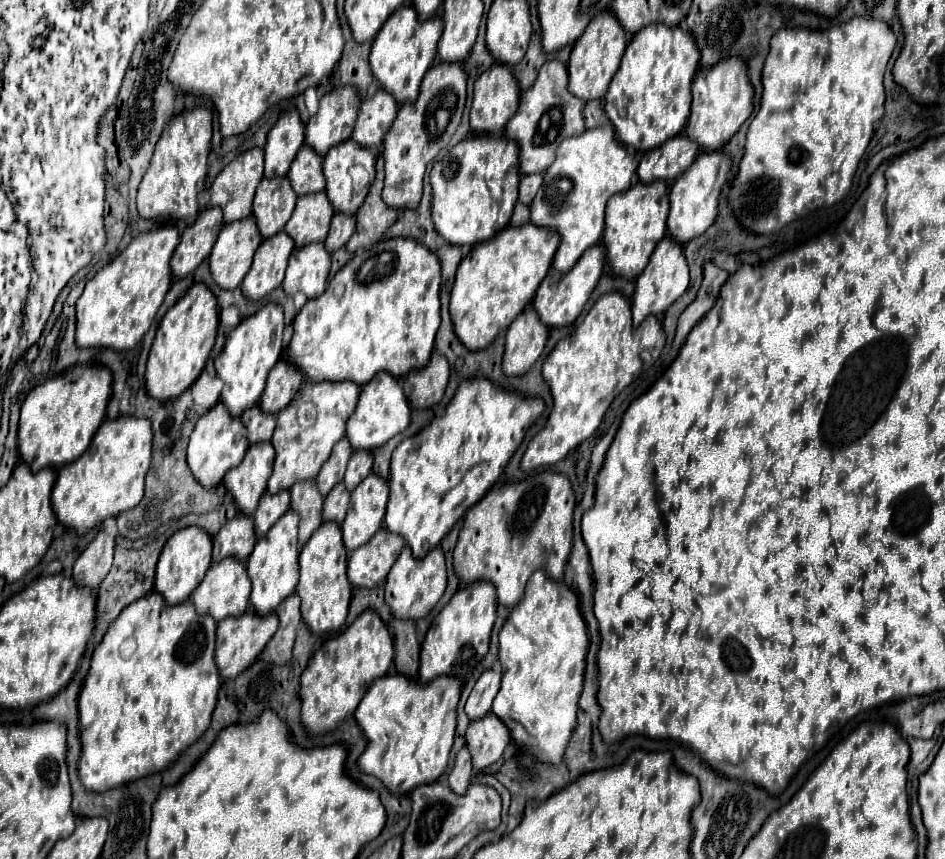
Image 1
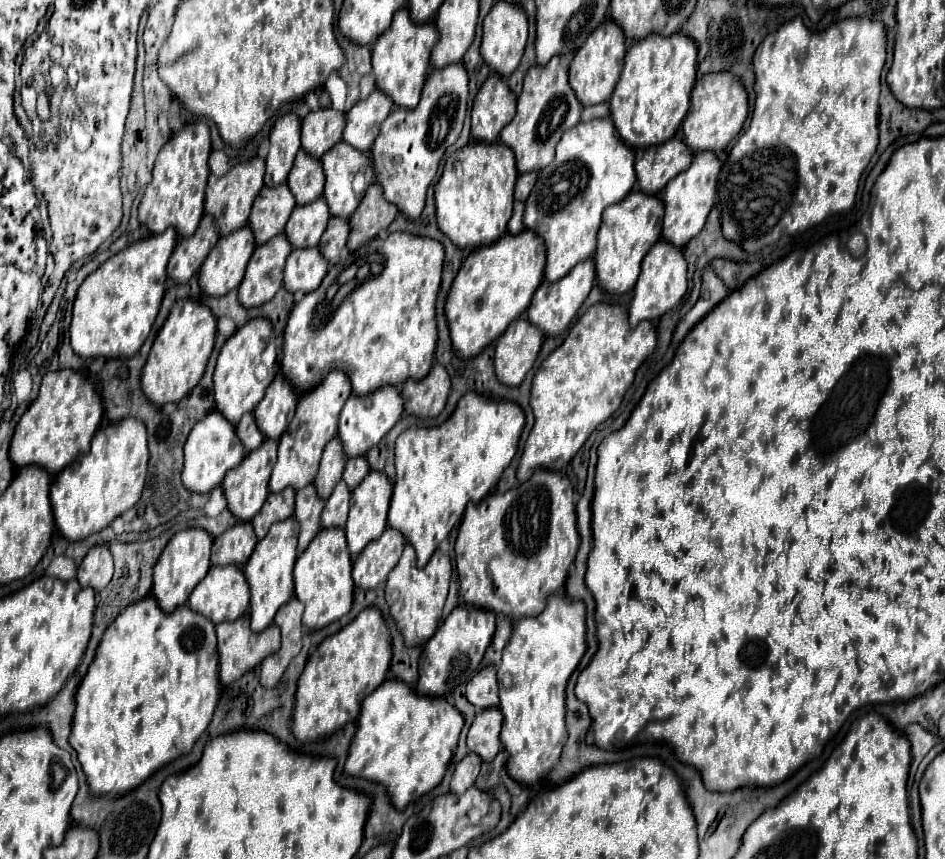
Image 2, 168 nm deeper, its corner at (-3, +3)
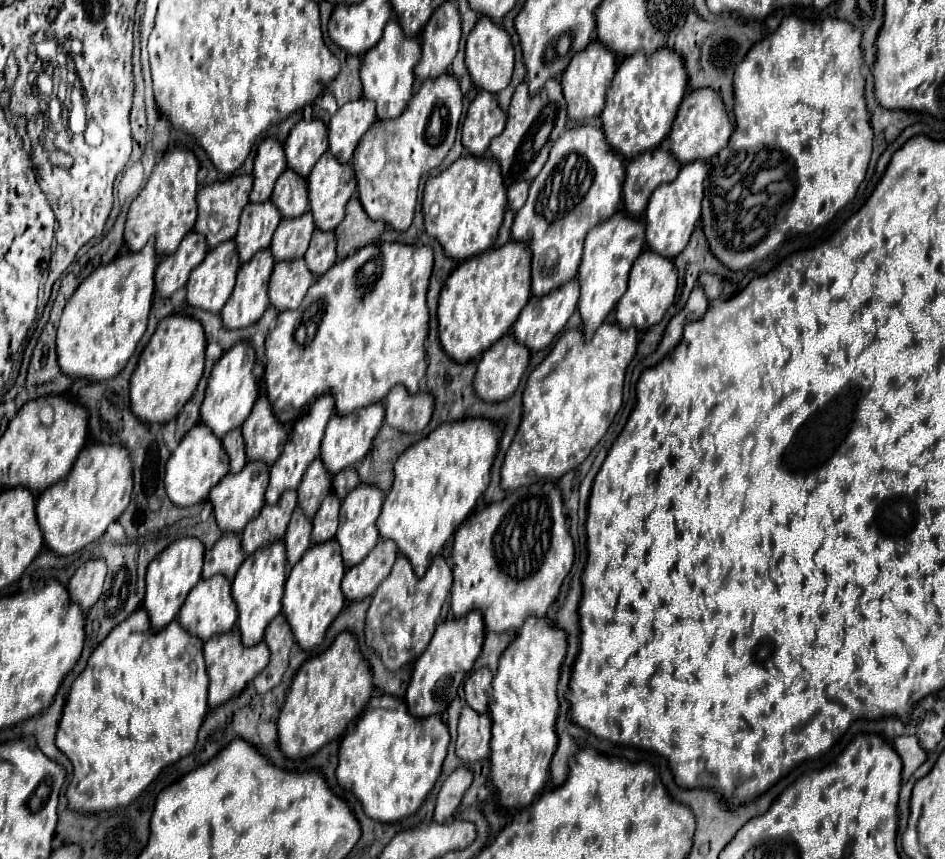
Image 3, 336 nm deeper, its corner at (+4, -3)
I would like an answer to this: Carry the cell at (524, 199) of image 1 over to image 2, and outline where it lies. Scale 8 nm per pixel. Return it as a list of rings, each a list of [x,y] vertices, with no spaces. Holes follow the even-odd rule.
[[[536,171],[522,173],[522,175],[518,177],[516,191],[514,191],[514,197],[516,197],[518,201],[526,201],[526,199],[528,199],[528,195],[530,195],[530,191],[532,191],[534,183],[536,183],[536,177],[538,177],[538,173],[536,173]]]

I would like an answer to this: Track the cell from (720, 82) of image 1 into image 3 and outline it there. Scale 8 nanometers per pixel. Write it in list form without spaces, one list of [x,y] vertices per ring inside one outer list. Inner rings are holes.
[[[711,89],[689,91],[685,95],[683,103],[679,105],[677,117],[675,117],[671,133],[669,133],[671,155],[677,157],[677,161],[681,165],[697,161],[697,159],[707,161],[707,159],[715,157],[719,153],[719,149],[723,149],[723,145],[727,145],[731,131],[733,131],[733,125],[725,113],[721,97],[715,91],[711,91]]]

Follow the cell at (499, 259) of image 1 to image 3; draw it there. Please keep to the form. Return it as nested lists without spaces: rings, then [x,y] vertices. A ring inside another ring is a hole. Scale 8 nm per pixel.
[[[509,241],[479,257],[463,261],[445,281],[439,295],[439,341],[449,359],[467,363],[507,333],[531,297],[531,251]]]

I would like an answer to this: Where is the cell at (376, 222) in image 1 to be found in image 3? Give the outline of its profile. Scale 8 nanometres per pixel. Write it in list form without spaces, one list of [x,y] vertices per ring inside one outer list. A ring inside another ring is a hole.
[[[355,193],[347,203],[347,213],[341,225],[335,229],[337,237],[337,259],[349,257],[351,253],[359,251],[361,247],[373,243],[385,229],[383,221],[373,221],[361,207],[359,195]]]

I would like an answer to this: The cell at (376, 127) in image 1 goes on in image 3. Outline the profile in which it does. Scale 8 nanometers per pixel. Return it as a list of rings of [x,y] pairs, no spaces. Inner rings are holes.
[[[357,99],[337,109],[327,125],[327,135],[329,151],[339,163],[351,161],[359,139],[375,121],[375,103],[369,99]]]

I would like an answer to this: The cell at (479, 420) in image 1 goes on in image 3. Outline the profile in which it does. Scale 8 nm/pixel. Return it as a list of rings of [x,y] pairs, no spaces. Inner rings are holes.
[[[465,419],[455,423],[443,423],[425,439],[411,445],[395,463],[395,481],[385,497],[383,511],[376,526],[383,539],[395,541],[397,549],[411,561],[415,575],[423,577],[427,565],[441,553],[445,541],[455,533],[455,529],[469,517],[477,499],[483,495],[491,481],[491,465],[497,453],[501,437],[501,427],[489,419]]]

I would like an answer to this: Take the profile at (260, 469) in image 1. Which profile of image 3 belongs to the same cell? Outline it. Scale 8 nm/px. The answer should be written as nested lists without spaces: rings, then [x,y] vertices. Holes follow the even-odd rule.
[[[249,461],[239,473],[229,473],[215,485],[209,493],[209,501],[213,505],[213,513],[217,519],[217,525],[225,533],[241,533],[245,525],[255,519],[263,507],[263,495],[269,483],[269,467],[263,461]]]

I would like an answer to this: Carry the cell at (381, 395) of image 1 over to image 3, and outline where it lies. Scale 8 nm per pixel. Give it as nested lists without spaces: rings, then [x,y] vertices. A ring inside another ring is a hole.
[[[373,403],[369,407],[357,409],[347,417],[333,415],[327,429],[325,429],[325,435],[323,435],[323,441],[321,441],[321,455],[319,455],[319,459],[323,461],[327,473],[335,475],[335,473],[339,473],[347,467],[357,465],[369,453],[371,443],[373,443],[375,435],[379,433],[381,425],[383,425],[383,419],[385,419],[383,403]]]

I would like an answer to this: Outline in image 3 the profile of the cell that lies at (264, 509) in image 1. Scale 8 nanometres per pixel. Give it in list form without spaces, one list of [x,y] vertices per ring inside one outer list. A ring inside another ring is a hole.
[[[293,489],[283,493],[275,505],[265,505],[259,517],[255,517],[241,533],[243,551],[251,555],[261,547],[271,545],[275,539],[283,539],[295,507],[297,507],[297,493]]]

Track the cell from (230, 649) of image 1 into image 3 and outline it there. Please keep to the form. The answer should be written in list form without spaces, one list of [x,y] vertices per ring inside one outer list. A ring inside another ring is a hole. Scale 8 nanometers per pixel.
[[[233,629],[225,635],[217,635],[205,643],[205,663],[207,663],[207,673],[209,673],[209,707],[215,709],[229,701],[231,697],[239,695],[245,685],[263,671],[269,663],[269,649],[261,641],[255,647],[243,647],[239,631]]]

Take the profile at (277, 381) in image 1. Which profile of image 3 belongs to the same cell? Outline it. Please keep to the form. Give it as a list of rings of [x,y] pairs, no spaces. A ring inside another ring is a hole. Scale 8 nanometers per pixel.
[[[265,395],[255,401],[253,411],[243,423],[241,431],[247,449],[247,461],[263,461],[273,465],[287,441],[287,429],[283,423],[277,423]]]

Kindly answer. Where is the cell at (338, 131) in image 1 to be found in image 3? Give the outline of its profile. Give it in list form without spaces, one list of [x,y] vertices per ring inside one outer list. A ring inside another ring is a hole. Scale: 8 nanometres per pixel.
[[[319,119],[299,121],[291,129],[291,133],[283,145],[287,167],[293,169],[303,179],[307,179],[313,165],[327,151],[327,147],[329,147],[327,127],[323,121],[319,121]]]

